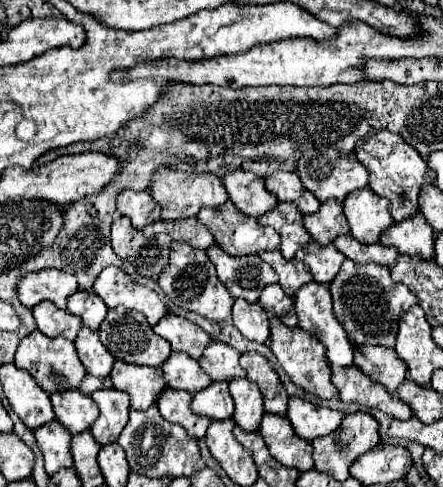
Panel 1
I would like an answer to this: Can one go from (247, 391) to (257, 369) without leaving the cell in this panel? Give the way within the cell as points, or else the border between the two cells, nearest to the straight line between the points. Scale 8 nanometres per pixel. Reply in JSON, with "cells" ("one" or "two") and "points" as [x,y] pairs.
{"cells":"two","points":[[246,378],[248,380],[251,380],[252,382],[255,382],[258,385],[261,395],[263,396],[263,405],[265,408],[265,413]]}

